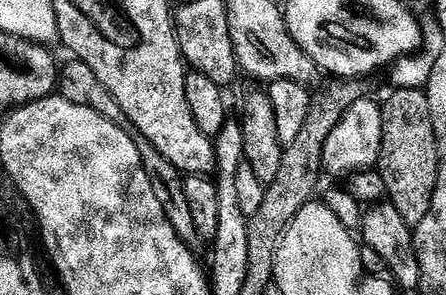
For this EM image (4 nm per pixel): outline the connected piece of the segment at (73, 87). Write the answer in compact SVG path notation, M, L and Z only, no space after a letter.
M70 59L66 66L64 64L61 66L56 89L69 103L88 107L92 111L104 115L104 119L116 123L120 127L120 131L124 131L128 135L128 139L132 139L132 143L136 143L136 151L140 151L144 171L148 171L152 191L156 191L156 199L160 199L160 207L164 207L164 215L168 215L172 227L181 235L183 241L197 242L199 236L196 231L196 223L192 223L192 211L188 207L188 195L183 174L179 173L176 167L172 167L172 163L168 163L168 159L164 159L164 155L160 155L160 151L156 151L156 147L152 147L152 143L148 143L148 139L144 139L141 131L126 118L120 103L116 103L112 91L108 91L108 87L104 87L104 83L100 83L100 79L96 79L96 71L92 71L92 67L88 67L88 63Z

